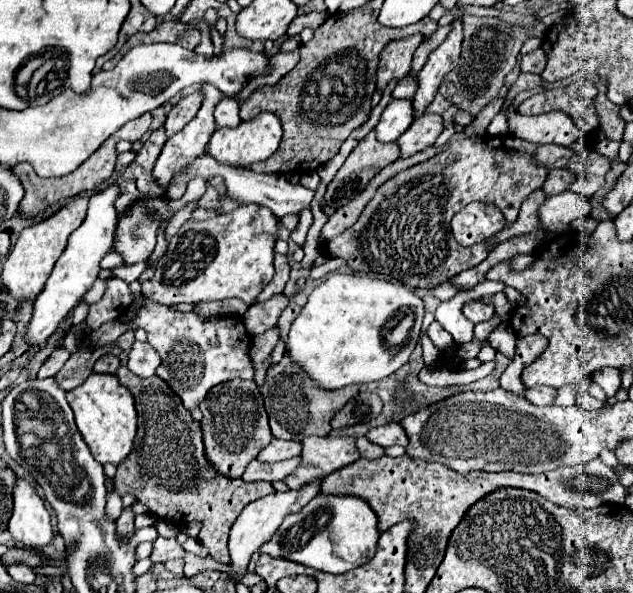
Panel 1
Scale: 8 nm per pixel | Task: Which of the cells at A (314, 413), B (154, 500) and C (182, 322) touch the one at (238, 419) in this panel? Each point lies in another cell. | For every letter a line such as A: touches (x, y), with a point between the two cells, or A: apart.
A: touches (266, 412)
B: touches (208, 457)
C: touches (224, 382)

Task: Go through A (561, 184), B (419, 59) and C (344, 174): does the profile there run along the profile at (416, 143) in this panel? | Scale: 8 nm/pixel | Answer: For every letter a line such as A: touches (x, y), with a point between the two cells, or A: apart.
A: apart
B: apart
C: touches (399, 147)

